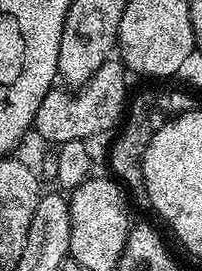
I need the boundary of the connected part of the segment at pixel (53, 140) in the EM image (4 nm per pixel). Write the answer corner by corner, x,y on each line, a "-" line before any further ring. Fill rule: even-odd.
111,57
92,73
92,77
76,92
68,93
51,89
41,101
34,118
34,126
50,145
59,145
66,141
91,140
90,137
113,132
121,122
128,103
126,95
126,78
128,72
121,58
-
74,94
74,95
72,95

